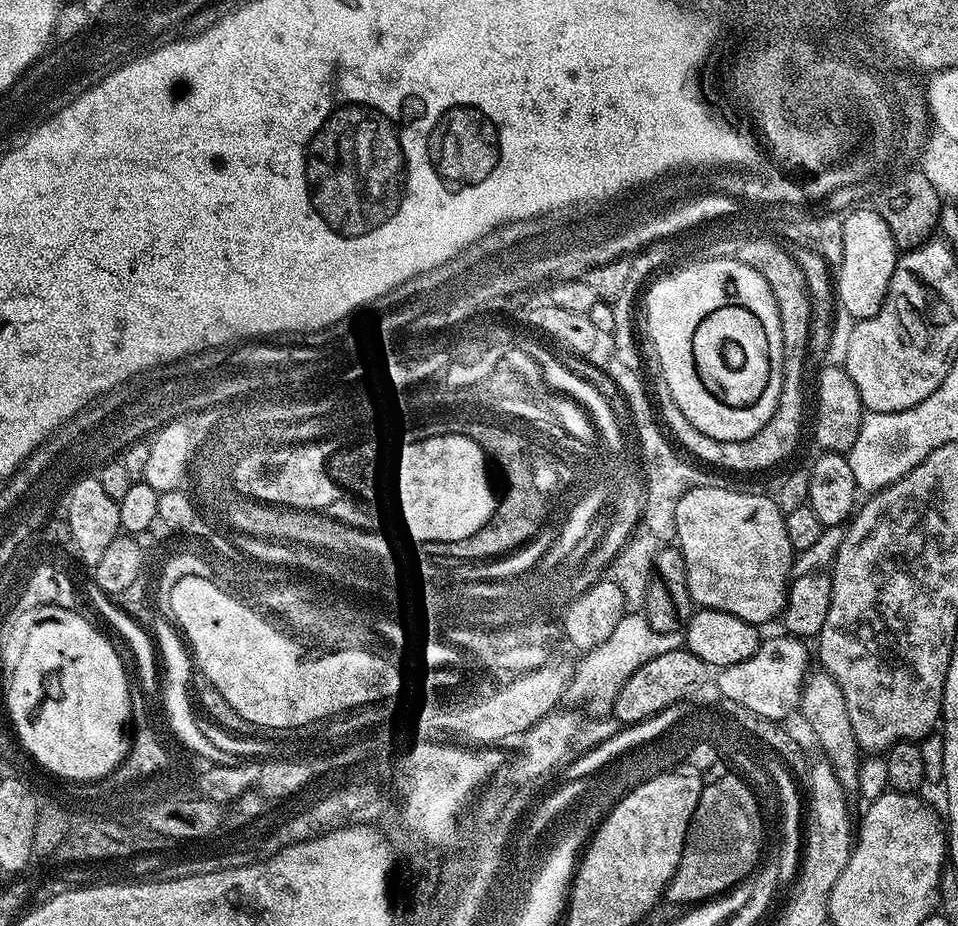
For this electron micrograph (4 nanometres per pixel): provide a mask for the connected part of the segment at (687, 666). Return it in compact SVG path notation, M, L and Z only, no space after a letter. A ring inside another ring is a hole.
M681 646L666 654L658 654L658 658L650 658L641 668L634 670L634 674L630 674L616 695L616 701L612 703L611 715L617 716L624 726L641 723L664 708L690 697L688 695L692 687L703 678L704 672L706 665L694 653L689 652L687 647Z

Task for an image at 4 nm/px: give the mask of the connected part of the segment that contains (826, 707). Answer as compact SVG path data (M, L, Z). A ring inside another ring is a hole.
M816 670L805 679L804 689L800 692L798 712L799 715L804 715L804 720L808 723L813 738L820 743L820 748L824 751L823 759L834 770L845 794L859 793L859 766L862 761L862 749L852 733L842 694L832 683L832 677L827 672Z

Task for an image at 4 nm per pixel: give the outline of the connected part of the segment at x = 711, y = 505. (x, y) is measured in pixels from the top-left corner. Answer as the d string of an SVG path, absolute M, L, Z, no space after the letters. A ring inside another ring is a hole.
M729 486L710 489L692 489L674 504L676 509L676 540L680 550L680 556L684 560L684 583L693 605L700 608L713 608L719 612L729 612L738 618L745 620L747 624L763 626L767 620L772 620L781 615L784 611L784 601L788 598L788 585L790 583L790 573L792 571L792 561L794 553L790 546L790 538L786 538L785 513L780 511L775 499L771 495L759 496L756 492L735 492Z

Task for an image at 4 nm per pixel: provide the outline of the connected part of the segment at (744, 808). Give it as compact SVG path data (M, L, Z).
M743 775L720 776L700 789L698 806L688 823L680 866L664 889L663 899L672 904L695 906L720 897L743 885L757 867L755 813L758 801L752 797Z

